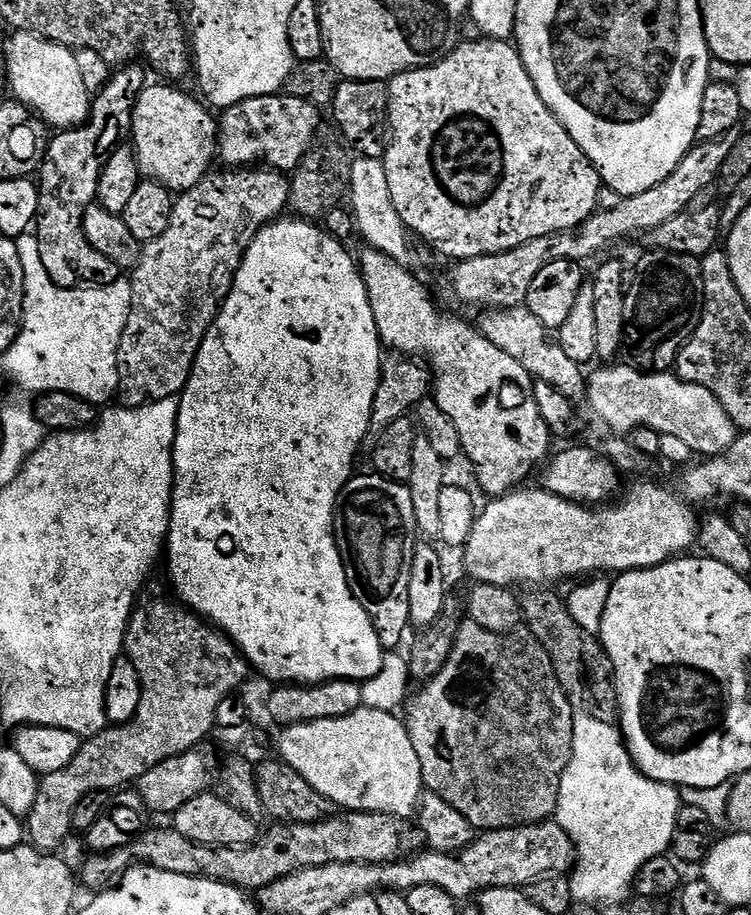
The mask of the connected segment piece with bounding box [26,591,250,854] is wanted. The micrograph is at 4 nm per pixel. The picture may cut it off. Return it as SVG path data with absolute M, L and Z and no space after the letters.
M147 592L137 599L132 617L128 619L128 633L124 635L126 659L132 663L140 676L138 710L131 713L130 718L123 722L105 727L104 731L96 736L87 737L81 743L78 754L74 762L70 762L70 766L54 770L54 774L41 779L38 798L34 798L34 806L26 818L27 839L32 847L39 848L41 852L55 853L56 847L68 835L73 835L72 811L91 792L111 793L113 790L123 789L131 785L128 784L131 780L132 783L140 781L142 774L158 766L158 762L166 762L166 758L174 758L197 747L201 743L199 740L208 731L213 731L218 702L240 690L248 672L250 673L248 661L240 655L236 645L219 628L209 624L204 617L197 616L191 608L184 607L171 595L168 597L160 592Z

